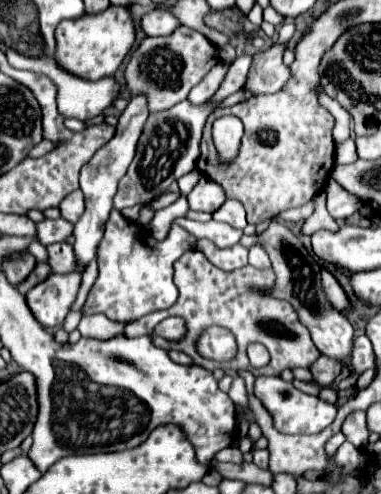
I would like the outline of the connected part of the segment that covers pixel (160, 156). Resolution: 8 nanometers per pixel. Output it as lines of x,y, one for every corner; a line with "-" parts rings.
241,88
237,94
231,94
221,102
193,106
189,100
179,102
171,110
149,114
149,120
145,124
145,130
137,144
137,154
127,170
127,174
119,182
119,190
115,194
115,208
123,210
129,206
143,206
151,200
155,200
161,192
165,192
177,178
181,178
185,172
195,170
195,162
199,158
199,140
205,126
207,116
213,110
233,106
235,102
243,102
253,98
255,94
251,90

